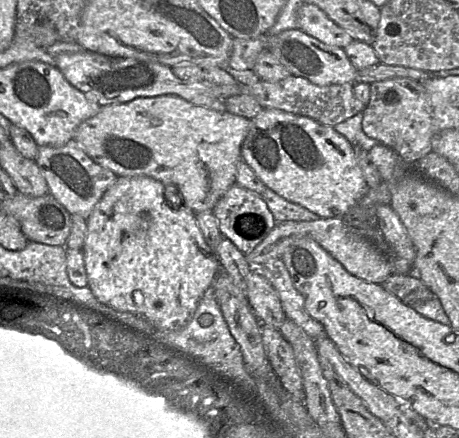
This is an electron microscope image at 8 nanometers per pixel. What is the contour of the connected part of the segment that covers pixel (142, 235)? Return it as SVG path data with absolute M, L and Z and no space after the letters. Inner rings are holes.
M118 177L117 181L106 191L101 200L86 219L87 235L83 247L85 268L88 277L88 287L95 296L104 304L120 312L129 312L140 315L161 330L177 330L184 327L193 316L199 301L210 289L215 278L221 270L220 261L214 253L196 222L195 213L188 207L183 206L173 209L168 205L164 197L164 183L151 177Z

